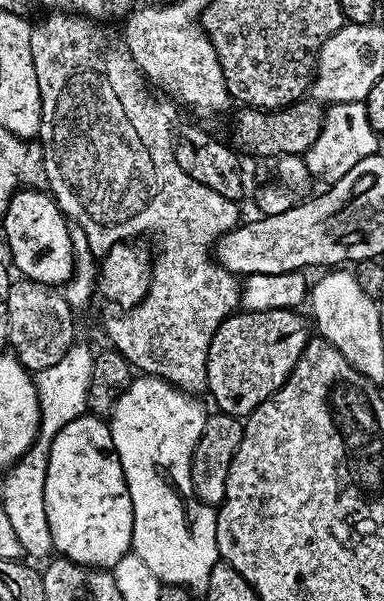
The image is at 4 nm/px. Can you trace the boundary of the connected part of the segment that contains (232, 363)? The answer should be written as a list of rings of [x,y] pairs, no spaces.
[[[285,307],[267,311],[232,313],[223,320],[223,324],[217,329],[209,345],[209,357],[207,358],[207,391],[212,401],[219,406],[216,408],[222,414],[236,417],[251,415],[253,409],[261,405],[261,401],[265,401],[273,392],[281,389],[281,385],[285,385],[289,373],[303,355],[309,338],[307,323],[298,315],[299,313],[298,310]]]

